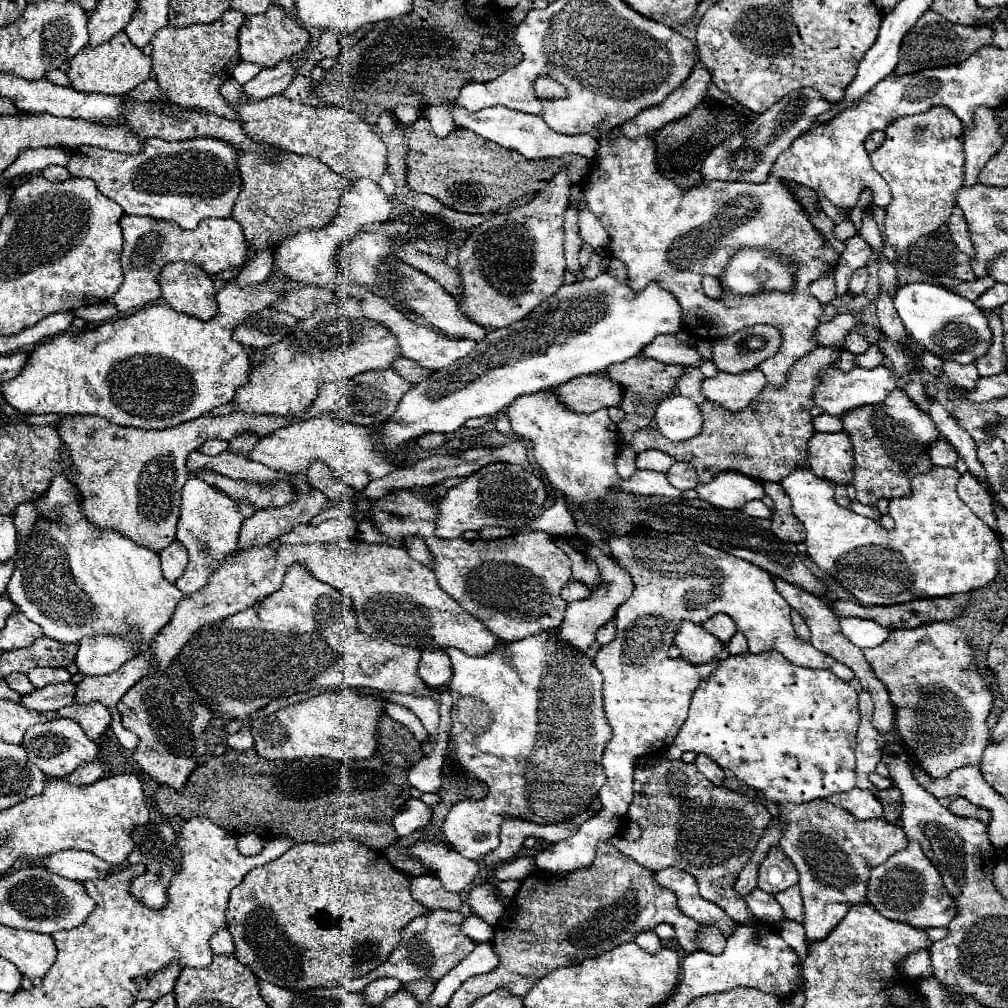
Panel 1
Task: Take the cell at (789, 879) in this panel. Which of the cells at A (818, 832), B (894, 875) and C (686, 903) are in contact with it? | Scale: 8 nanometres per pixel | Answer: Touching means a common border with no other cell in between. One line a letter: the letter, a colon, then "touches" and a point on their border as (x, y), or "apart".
A: touches (791, 861)
B: apart
C: apart

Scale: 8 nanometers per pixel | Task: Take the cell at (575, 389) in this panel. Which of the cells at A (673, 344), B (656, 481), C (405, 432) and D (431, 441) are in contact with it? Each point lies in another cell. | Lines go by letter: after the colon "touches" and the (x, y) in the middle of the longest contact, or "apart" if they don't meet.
A: apart
B: touches (574, 410)
C: touches (578, 376)
D: apart

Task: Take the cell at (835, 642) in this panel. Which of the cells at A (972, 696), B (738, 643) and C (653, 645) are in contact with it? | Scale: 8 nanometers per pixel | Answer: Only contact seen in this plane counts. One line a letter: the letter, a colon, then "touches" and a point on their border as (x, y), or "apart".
A: touches (885, 686)
B: apart
C: touches (834, 658)

